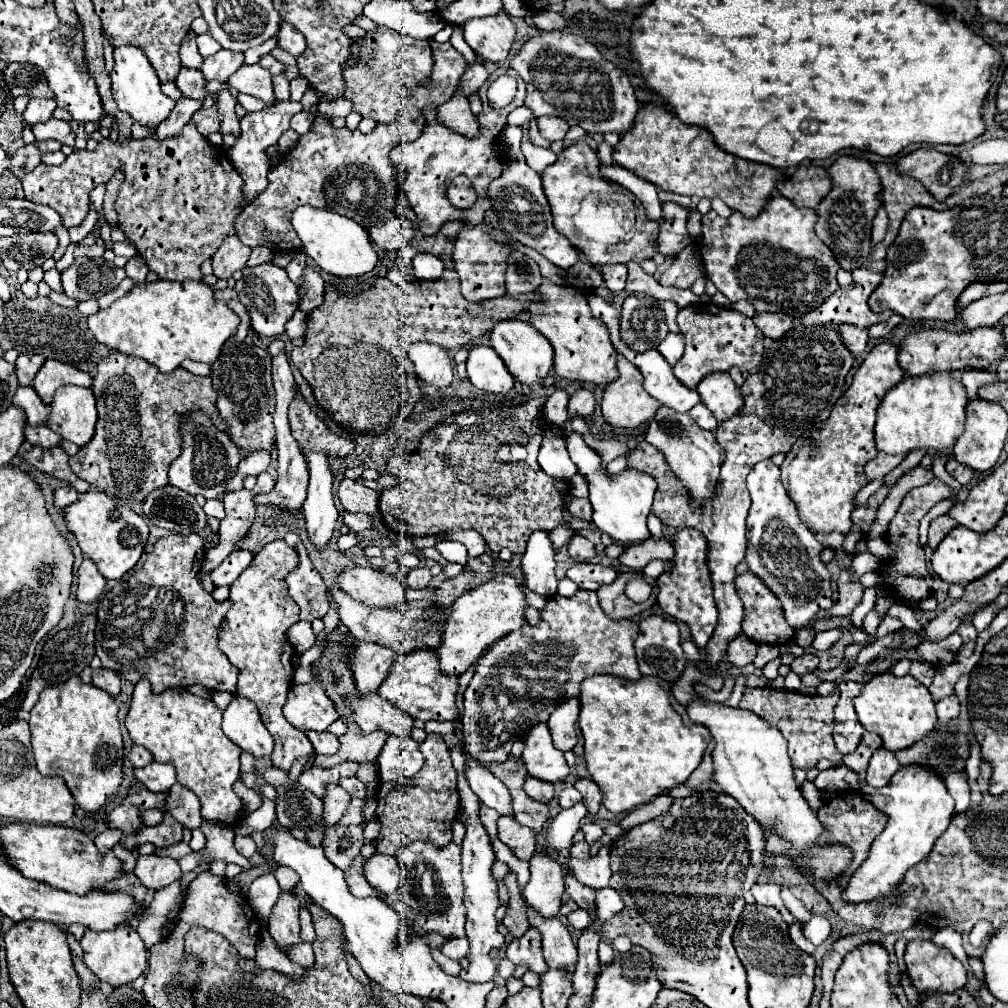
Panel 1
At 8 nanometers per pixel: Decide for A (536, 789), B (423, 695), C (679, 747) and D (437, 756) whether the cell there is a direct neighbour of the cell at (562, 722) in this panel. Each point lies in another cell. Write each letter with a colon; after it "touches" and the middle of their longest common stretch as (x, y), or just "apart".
A: apart
B: apart
C: touches (579, 711)
D: apart

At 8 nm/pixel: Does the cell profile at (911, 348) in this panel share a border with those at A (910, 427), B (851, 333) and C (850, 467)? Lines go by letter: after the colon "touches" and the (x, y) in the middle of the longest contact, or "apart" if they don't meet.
A: touches (929, 373)
B: apart
C: touches (898, 362)

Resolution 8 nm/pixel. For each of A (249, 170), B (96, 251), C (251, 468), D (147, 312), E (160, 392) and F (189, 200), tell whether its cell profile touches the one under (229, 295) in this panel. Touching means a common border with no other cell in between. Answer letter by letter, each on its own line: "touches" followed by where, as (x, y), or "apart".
A: apart
B: apart
C: touches (256, 451)
D: touches (235, 329)
E: touches (215, 403)
F: apart

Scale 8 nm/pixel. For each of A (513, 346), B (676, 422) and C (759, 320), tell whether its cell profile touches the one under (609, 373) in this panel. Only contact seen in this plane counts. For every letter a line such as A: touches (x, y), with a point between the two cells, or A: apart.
A: touches (548, 341)
B: apart
C: apart

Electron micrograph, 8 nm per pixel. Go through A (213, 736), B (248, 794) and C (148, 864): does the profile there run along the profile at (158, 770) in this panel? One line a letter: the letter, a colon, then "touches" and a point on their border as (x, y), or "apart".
A: touches (171, 764)
B: apart
C: apart

